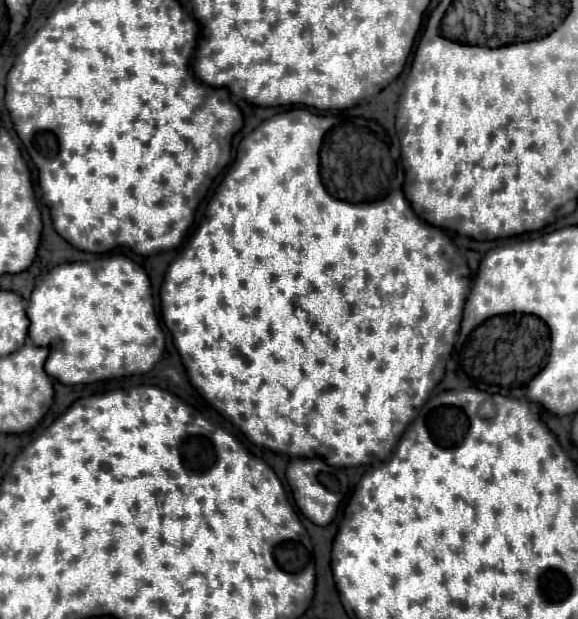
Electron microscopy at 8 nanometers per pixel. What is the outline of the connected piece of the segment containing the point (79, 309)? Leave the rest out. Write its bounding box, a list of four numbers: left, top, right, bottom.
[28,254,164,386]

